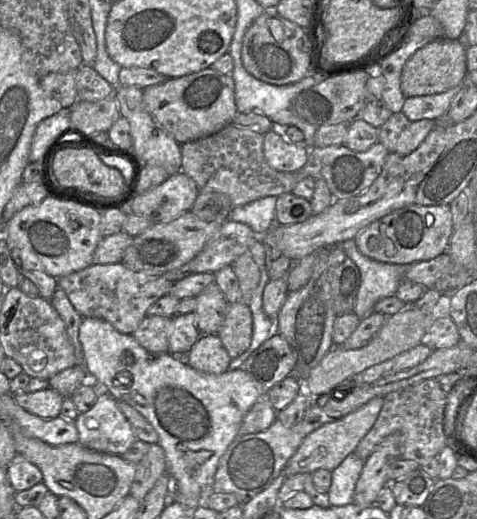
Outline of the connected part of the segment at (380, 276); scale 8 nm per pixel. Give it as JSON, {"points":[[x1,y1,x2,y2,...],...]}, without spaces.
{"points":[[354,239,339,245,360,272,360,287,352,312,360,320,367,318,374,312,374,306,379,300,395,295,404,281,408,264,392,264,371,259,360,253]]}

